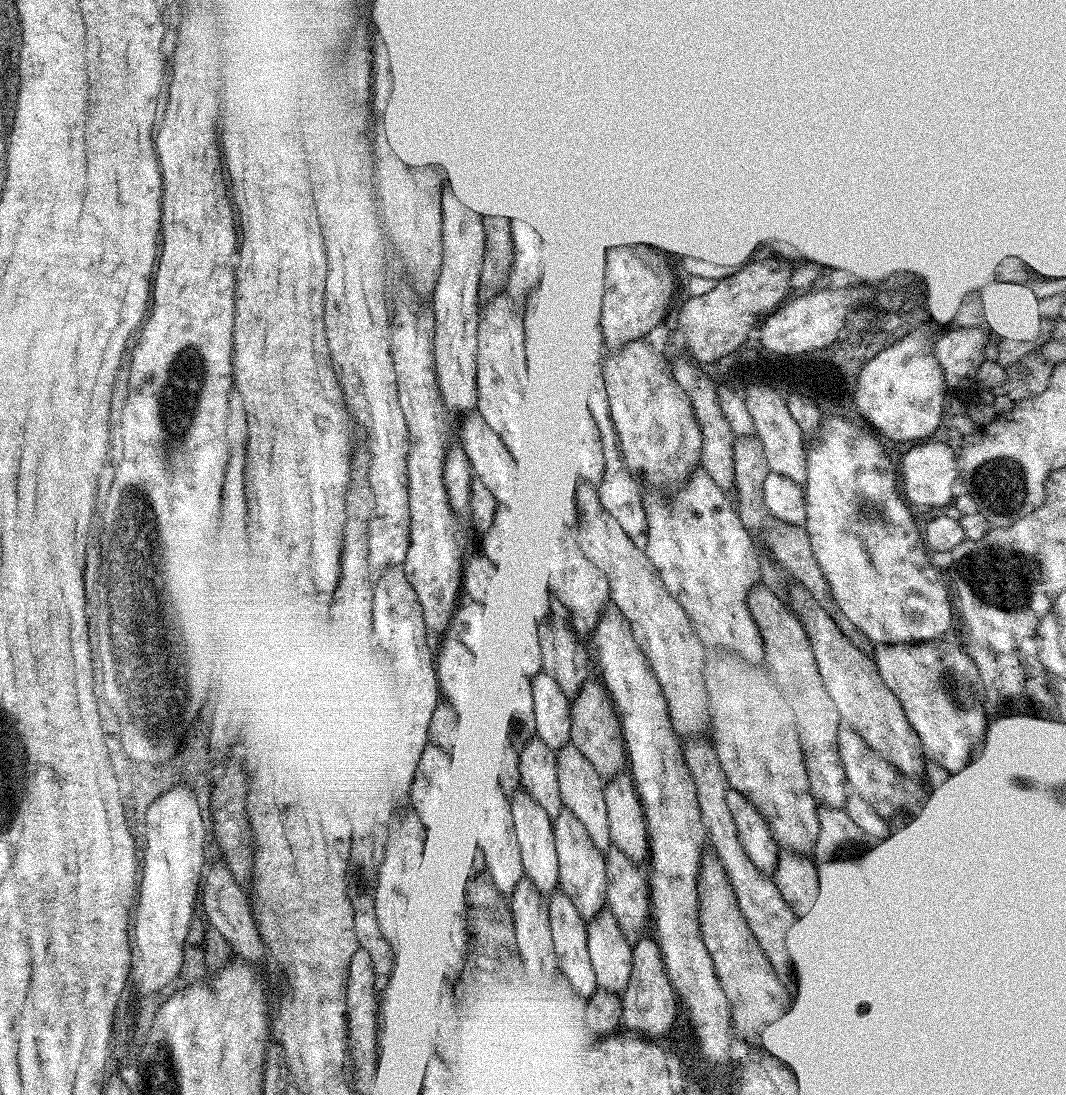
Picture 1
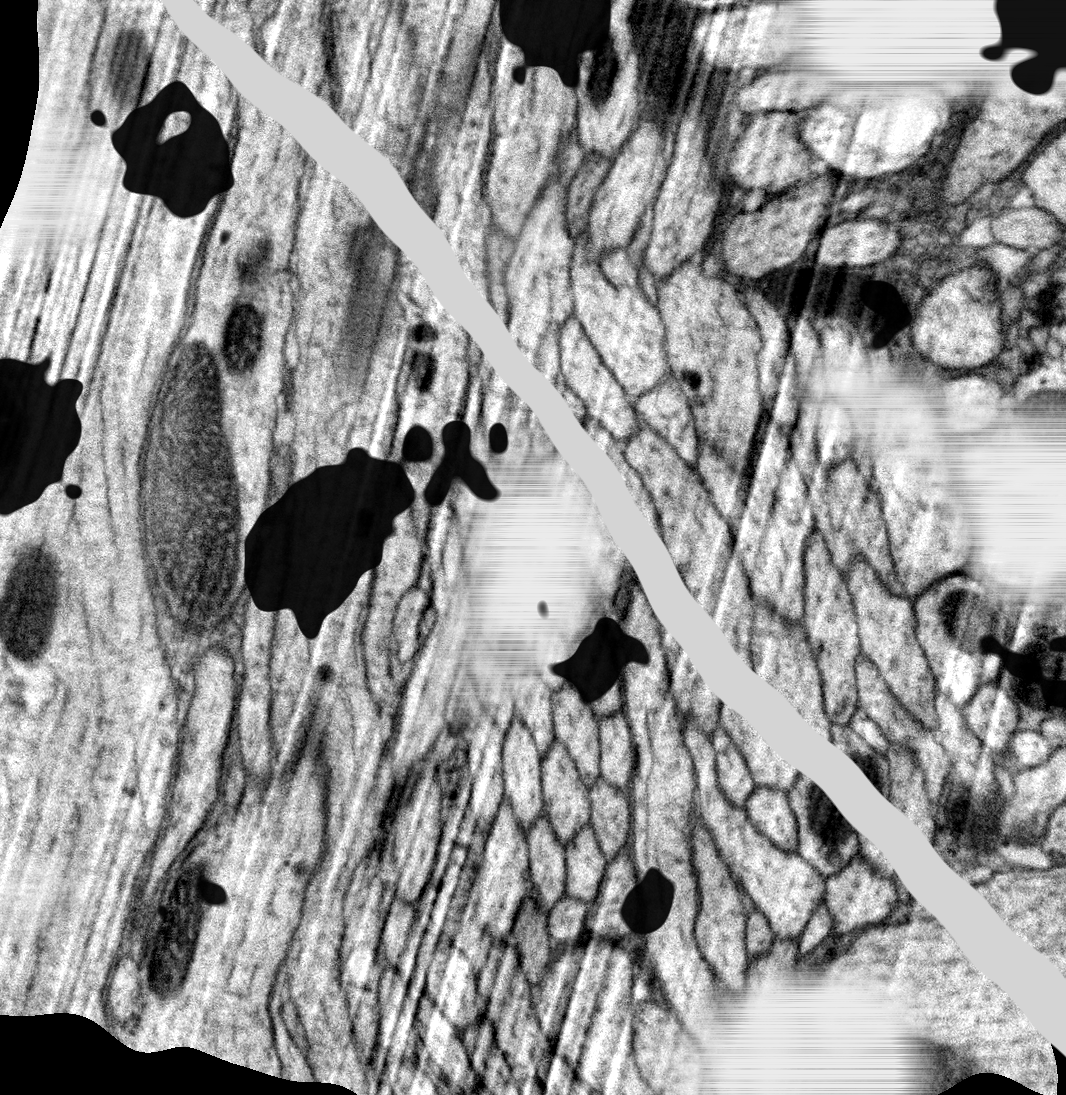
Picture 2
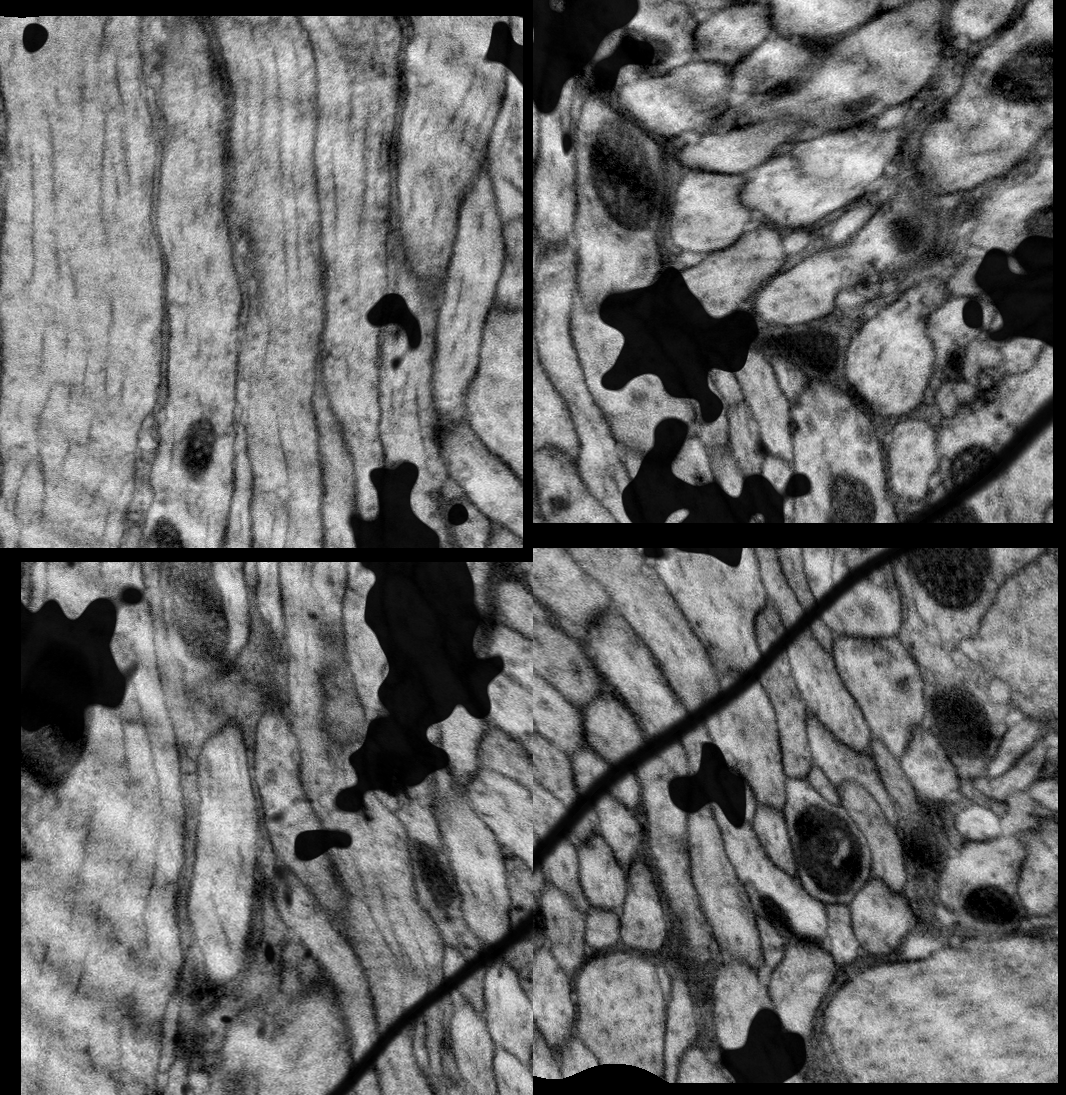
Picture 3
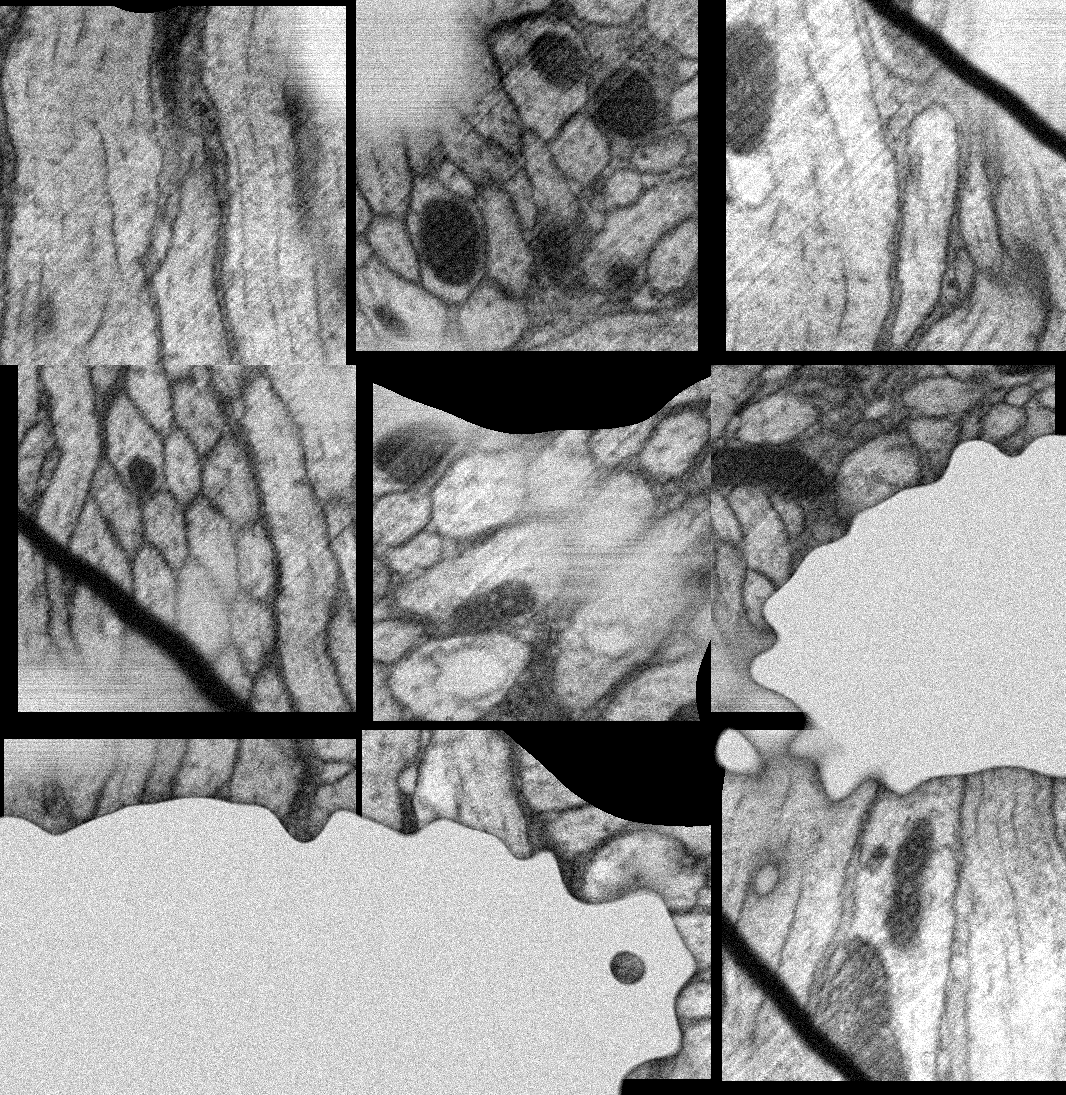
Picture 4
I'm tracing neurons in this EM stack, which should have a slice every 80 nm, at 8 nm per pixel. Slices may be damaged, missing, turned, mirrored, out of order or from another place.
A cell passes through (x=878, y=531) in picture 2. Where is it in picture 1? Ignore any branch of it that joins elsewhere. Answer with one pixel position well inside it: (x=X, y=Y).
(x=784, y=552)

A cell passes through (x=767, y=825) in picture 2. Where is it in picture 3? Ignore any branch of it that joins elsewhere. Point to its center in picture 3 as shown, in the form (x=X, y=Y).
(x=769, y=824)

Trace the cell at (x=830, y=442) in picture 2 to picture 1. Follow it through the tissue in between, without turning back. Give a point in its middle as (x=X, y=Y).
(x=782, y=497)

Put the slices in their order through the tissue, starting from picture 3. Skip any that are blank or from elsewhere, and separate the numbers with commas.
3, 1, 4, 2

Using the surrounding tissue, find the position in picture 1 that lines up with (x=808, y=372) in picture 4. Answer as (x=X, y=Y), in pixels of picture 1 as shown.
(x=828, y=284)

